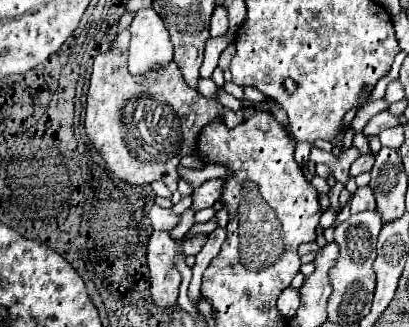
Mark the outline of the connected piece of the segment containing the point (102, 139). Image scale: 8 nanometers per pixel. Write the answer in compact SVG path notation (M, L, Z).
M115 48L95 58L85 106L85 134L117 178L129 184L161 180L175 192L179 182L177 164L183 156L193 154L201 126L223 118L233 128L243 116L187 86L173 62L153 74L133 76L127 72L125 58L127 52Z

